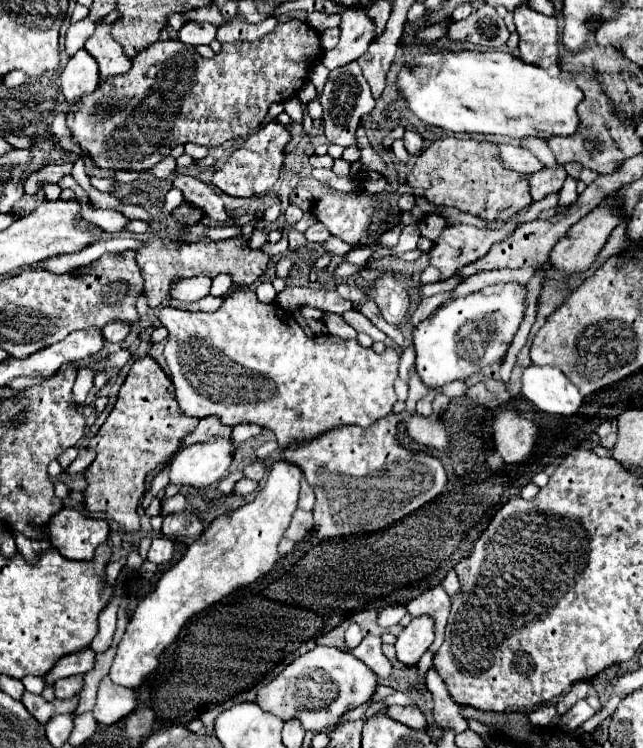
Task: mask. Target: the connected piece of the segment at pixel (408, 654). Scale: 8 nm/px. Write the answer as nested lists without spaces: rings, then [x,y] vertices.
[[[416,616],[398,636],[396,640],[396,654],[398,660],[414,666],[420,656],[428,650],[434,640],[434,618],[430,616]]]

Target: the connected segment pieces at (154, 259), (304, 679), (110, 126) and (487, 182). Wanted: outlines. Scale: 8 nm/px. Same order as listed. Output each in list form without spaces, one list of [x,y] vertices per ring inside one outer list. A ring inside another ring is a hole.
[[[246,224],[242,228],[242,236],[232,240],[218,240],[218,242],[196,242],[196,244],[176,244],[174,240],[158,240],[152,238],[146,242],[144,248],[136,252],[142,276],[144,276],[144,294],[148,296],[148,304],[154,308],[162,304],[162,300],[168,296],[168,284],[176,276],[198,276],[206,274],[214,278],[220,272],[228,272],[234,278],[236,286],[252,286],[258,276],[266,270],[268,256],[260,250],[248,250],[246,240],[250,238],[254,224]]]
[[[316,646],[314,650],[298,656],[290,662],[272,682],[258,690],[258,706],[264,712],[278,716],[280,720],[300,720],[308,732],[324,732],[336,724],[342,714],[364,704],[376,690],[376,674],[366,668],[364,662],[354,658],[350,652]]]
[[[292,18],[292,20],[286,20],[282,24],[276,26],[274,32],[270,32],[268,36],[260,38],[260,40],[254,40],[254,42],[234,42],[234,44],[222,44],[222,50],[218,54],[214,54],[212,58],[204,58],[196,52],[194,46],[190,44],[184,44],[180,40],[162,40],[162,42],[156,42],[154,46],[148,46],[146,52],[138,54],[134,58],[134,70],[130,70],[130,74],[122,74],[118,78],[108,78],[106,82],[100,84],[100,88],[94,92],[94,94],[88,94],[86,98],[80,98],[72,108],[70,108],[70,114],[66,116],[66,124],[72,132],[72,138],[80,144],[82,148],[82,154],[88,154],[92,156],[94,164],[100,166],[100,168],[112,168],[112,170],[134,170],[134,172],[140,172],[140,170],[150,170],[154,168],[162,158],[166,158],[170,154],[170,150],[176,146],[176,144],[186,144],[186,142],[194,142],[194,144],[200,144],[200,146],[218,146],[230,138],[242,138],[246,134],[250,134],[254,128],[258,128],[270,108],[270,104],[274,102],[288,102],[290,98],[298,96],[298,92],[302,90],[302,86],[308,82],[308,74],[310,70],[314,68],[314,64],[322,58],[324,54],[324,48],[322,48],[322,42],[320,42],[320,34],[308,26],[304,20],[298,20],[298,18]]]
[[[440,138],[420,152],[414,160],[414,166],[406,178],[408,186],[422,188],[424,196],[436,206],[454,206],[462,212],[470,212],[484,220],[506,220],[524,206],[532,202],[528,182],[524,174],[502,168],[502,164],[490,156],[490,142],[476,140],[458,140],[458,138]]]

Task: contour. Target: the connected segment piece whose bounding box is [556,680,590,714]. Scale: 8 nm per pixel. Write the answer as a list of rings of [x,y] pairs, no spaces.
[[[588,680],[574,682],[574,684],[572,684],[572,688],[570,688],[562,698],[558,698],[558,702],[556,702],[558,712],[560,712],[560,714],[564,714],[564,712],[568,712],[568,708],[570,708],[576,700],[586,698],[586,694],[588,694],[588,686],[590,686],[590,682],[588,682]]]

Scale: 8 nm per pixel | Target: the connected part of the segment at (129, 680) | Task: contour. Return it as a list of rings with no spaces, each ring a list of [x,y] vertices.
[[[284,460],[274,462],[268,468],[264,486],[256,492],[256,498],[236,510],[230,510],[230,514],[226,512],[214,518],[202,536],[188,546],[180,562],[162,574],[154,592],[144,596],[130,616],[126,634],[118,644],[118,652],[110,668],[114,684],[126,688],[140,686],[140,682],[158,666],[160,652],[174,642],[190,616],[222,600],[232,590],[252,584],[256,578],[270,572],[280,558],[276,546],[290,526],[292,512],[298,506],[300,478],[302,470],[296,464]]]

